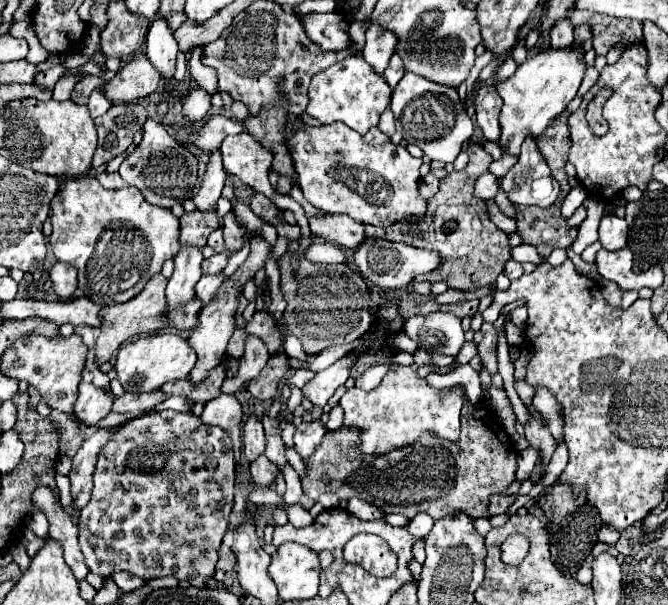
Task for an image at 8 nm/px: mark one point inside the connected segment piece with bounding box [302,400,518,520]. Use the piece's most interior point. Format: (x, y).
(434, 476)

